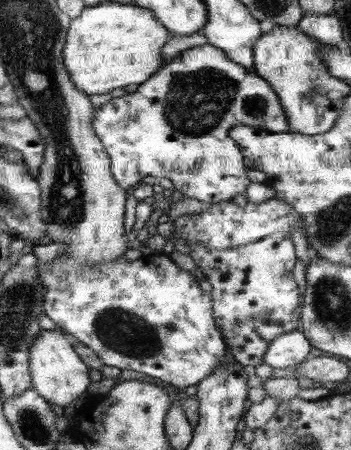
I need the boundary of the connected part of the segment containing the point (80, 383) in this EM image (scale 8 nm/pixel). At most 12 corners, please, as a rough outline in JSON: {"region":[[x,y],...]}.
{"region":[[62,329],[29,346],[31,388],[61,407],[86,394],[87,364]]}

